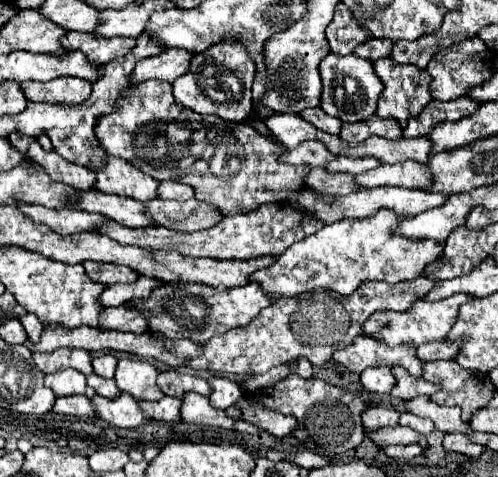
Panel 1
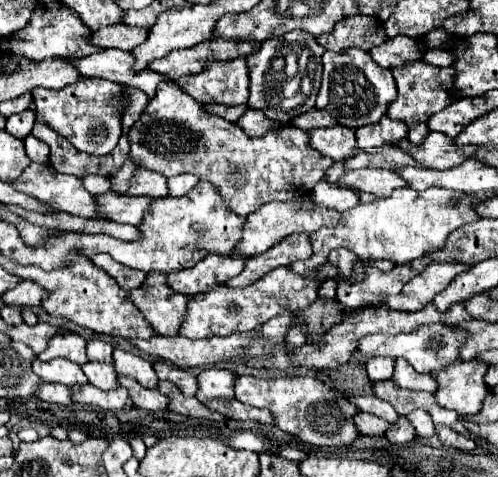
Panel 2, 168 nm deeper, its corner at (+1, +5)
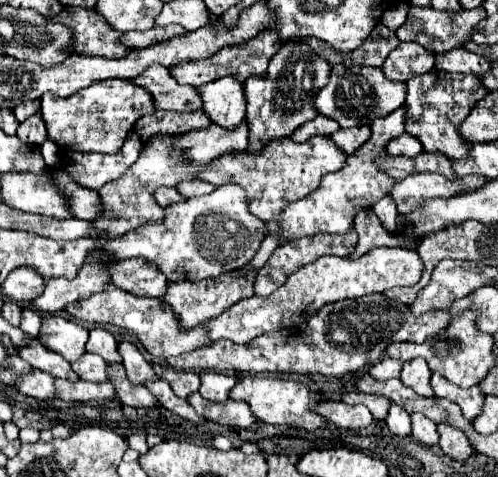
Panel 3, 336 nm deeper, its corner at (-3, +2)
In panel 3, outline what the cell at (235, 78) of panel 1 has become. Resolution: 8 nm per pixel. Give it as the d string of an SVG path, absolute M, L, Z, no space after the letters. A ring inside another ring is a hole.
M222 77L198 89L204 101L204 113L208 113L210 121L224 127L234 129L246 117L246 97L244 87L234 77Z

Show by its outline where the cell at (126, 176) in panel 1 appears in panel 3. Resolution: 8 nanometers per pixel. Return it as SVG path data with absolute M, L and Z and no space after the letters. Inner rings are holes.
M160 187L160 189L156 191L156 201L158 201L162 207L168 207L168 205L186 201L186 197L182 197L174 187Z

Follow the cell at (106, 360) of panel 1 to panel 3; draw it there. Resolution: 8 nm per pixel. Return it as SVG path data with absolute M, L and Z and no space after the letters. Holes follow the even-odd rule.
M94 327L90 331L90 339L86 343L86 351L100 355L106 363L120 363L116 339L114 339L114 335L110 331L106 331L102 327Z

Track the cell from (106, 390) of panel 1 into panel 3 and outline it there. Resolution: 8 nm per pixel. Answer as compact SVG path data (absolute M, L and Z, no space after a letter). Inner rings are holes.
M84 353L84 357L80 357L78 361L72 363L72 369L76 371L76 375L84 381L96 381L96 383L104 383L108 381L106 375L106 361L98 355L92 353Z

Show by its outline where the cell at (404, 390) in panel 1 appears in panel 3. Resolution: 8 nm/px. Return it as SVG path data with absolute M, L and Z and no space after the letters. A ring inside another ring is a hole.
M412 359L412 361L406 361L404 367L402 367L402 383L412 387L418 395L424 395L424 397L434 397L432 393L432 387L430 387L430 369L428 369L428 363L424 359Z

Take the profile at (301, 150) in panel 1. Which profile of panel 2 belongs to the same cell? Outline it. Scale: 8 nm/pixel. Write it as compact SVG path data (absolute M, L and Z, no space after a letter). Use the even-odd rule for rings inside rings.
M332 126L332 128L316 128L316 130L308 130L310 136L310 146L332 158L332 160L346 160L348 156L352 156L352 152L356 150L356 140L354 140L354 130L348 130L346 126Z

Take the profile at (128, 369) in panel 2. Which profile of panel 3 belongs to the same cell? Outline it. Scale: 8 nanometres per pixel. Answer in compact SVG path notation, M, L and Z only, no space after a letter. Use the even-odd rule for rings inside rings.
M122 341L118 345L118 353L122 355L122 363L124 363L126 373L128 373L128 379L132 383L146 383L148 379L154 379L156 377L152 365L142 357L142 353L138 351L138 347L134 343Z

